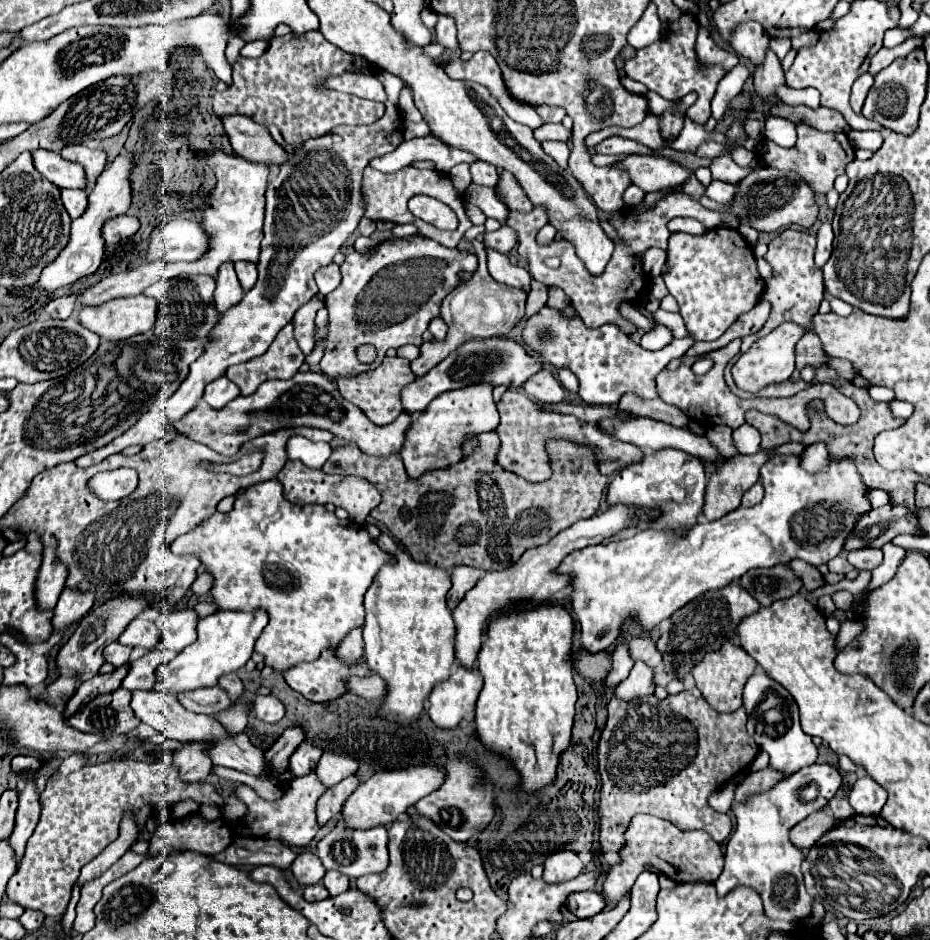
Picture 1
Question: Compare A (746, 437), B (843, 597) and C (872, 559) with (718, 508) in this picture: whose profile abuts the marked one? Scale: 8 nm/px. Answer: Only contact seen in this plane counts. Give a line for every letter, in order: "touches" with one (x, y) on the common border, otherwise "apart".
A: touches (749, 454)
B: apart
C: apart

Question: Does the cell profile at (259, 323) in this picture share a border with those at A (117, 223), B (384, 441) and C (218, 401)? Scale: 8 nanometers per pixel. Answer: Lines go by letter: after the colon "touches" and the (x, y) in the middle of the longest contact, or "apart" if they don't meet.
A: apart
B: touches (187, 412)
C: touches (209, 383)

